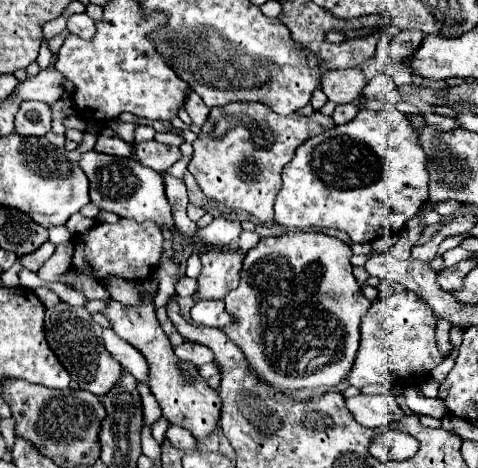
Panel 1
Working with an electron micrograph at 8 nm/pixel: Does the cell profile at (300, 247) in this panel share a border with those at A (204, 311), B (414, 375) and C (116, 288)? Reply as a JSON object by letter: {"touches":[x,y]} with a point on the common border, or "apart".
{"A":{"touches":[229,313]},"B":{"touches":[358,341]},"C":"apart"}

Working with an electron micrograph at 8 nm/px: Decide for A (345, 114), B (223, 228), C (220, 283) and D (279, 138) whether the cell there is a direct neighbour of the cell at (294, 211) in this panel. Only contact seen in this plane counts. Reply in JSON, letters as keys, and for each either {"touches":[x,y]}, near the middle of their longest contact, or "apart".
{"A":{"touches":[347,121]},"B":"apart","C":"apart","D":{"touches":[287,163]}}

